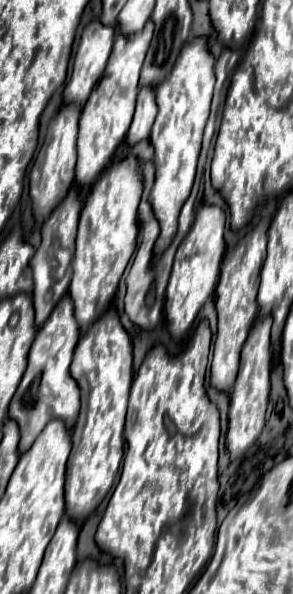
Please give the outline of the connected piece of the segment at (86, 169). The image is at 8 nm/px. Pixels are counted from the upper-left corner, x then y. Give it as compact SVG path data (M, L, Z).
M152 19L146 21L144 29L134 35L118 33L114 37L114 51L110 53L106 71L94 91L90 93L86 105L82 107L80 115L80 131L78 131L78 167L76 167L76 183L78 185L92 185L94 179L106 169L110 163L116 147L126 137L126 131L132 123L136 95L138 95L138 77L144 63L144 55L148 51L152 39L154 23Z

